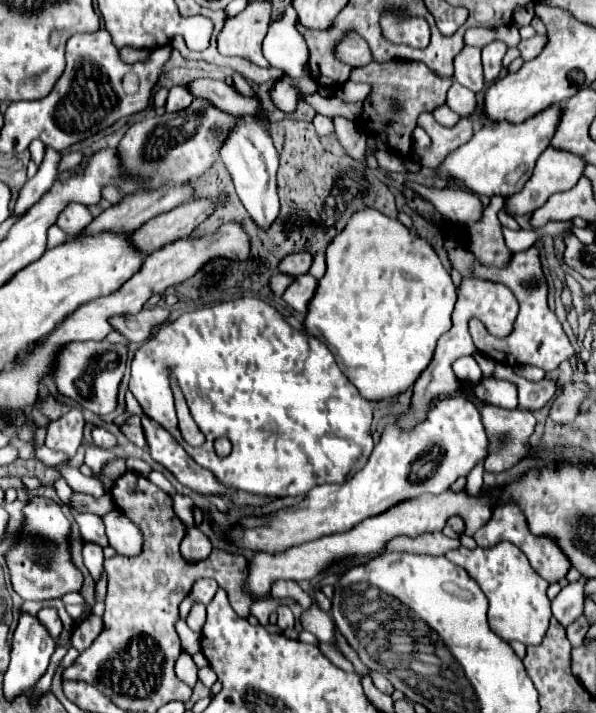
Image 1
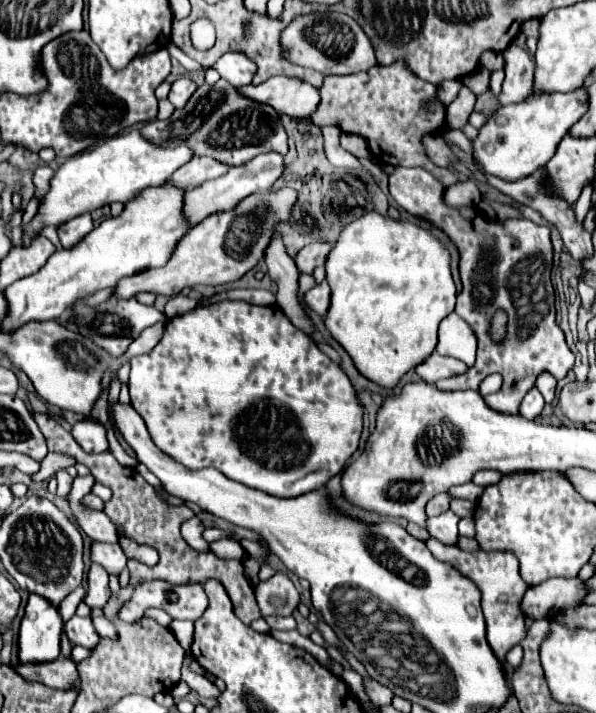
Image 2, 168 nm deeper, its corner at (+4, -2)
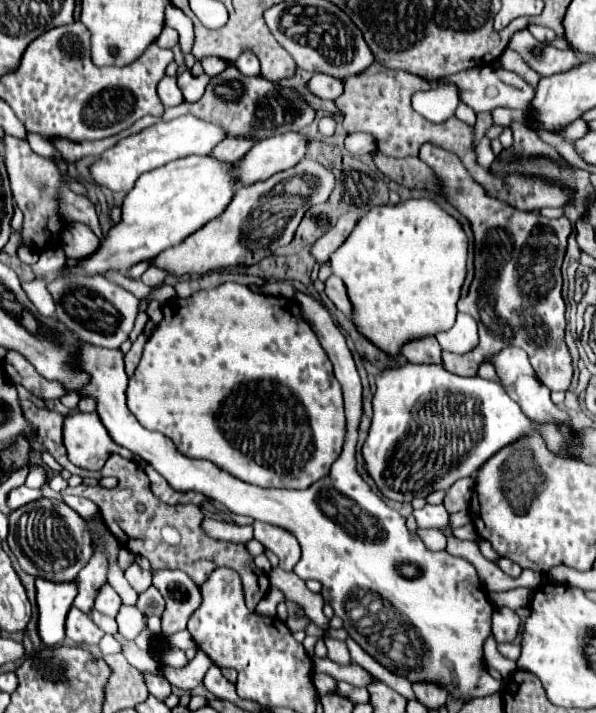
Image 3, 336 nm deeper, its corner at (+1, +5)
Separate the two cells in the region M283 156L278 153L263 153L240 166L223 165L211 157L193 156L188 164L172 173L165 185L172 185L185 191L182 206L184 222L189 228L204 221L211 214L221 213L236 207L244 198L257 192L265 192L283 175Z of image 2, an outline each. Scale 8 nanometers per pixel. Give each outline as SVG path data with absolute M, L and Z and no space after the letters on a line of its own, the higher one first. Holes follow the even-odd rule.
M263 153L253 157L251 161L240 166L230 166L226 174L210 181L205 181L200 186L185 192L182 206L184 222L189 228L204 221L211 214L221 213L236 207L244 198L257 192L265 192L273 187L273 184L283 175L283 156L278 153Z
M193 156L188 164L182 165L180 169L172 173L172 176L165 181L165 185L172 185L180 190L188 192L205 181L216 179L230 169L230 166L223 165L211 157Z

